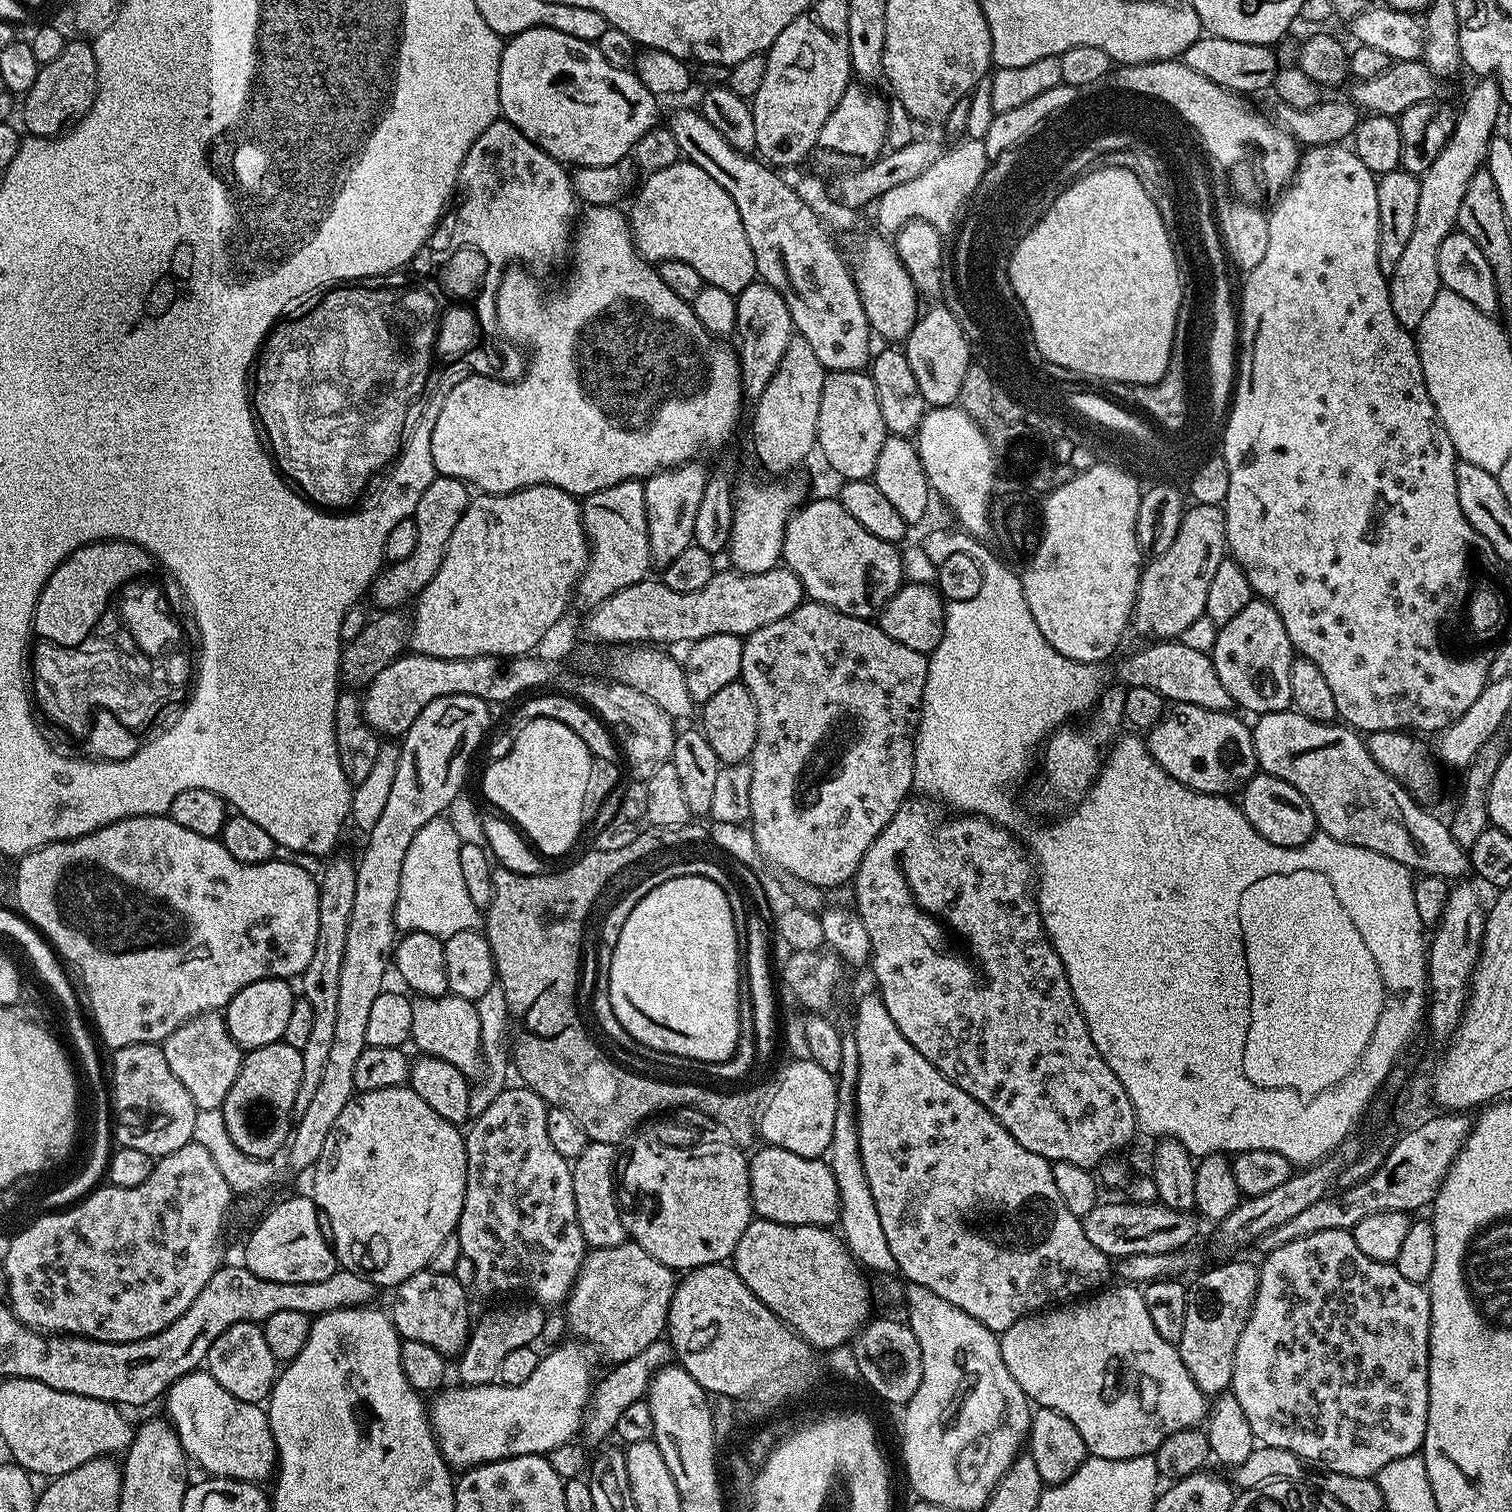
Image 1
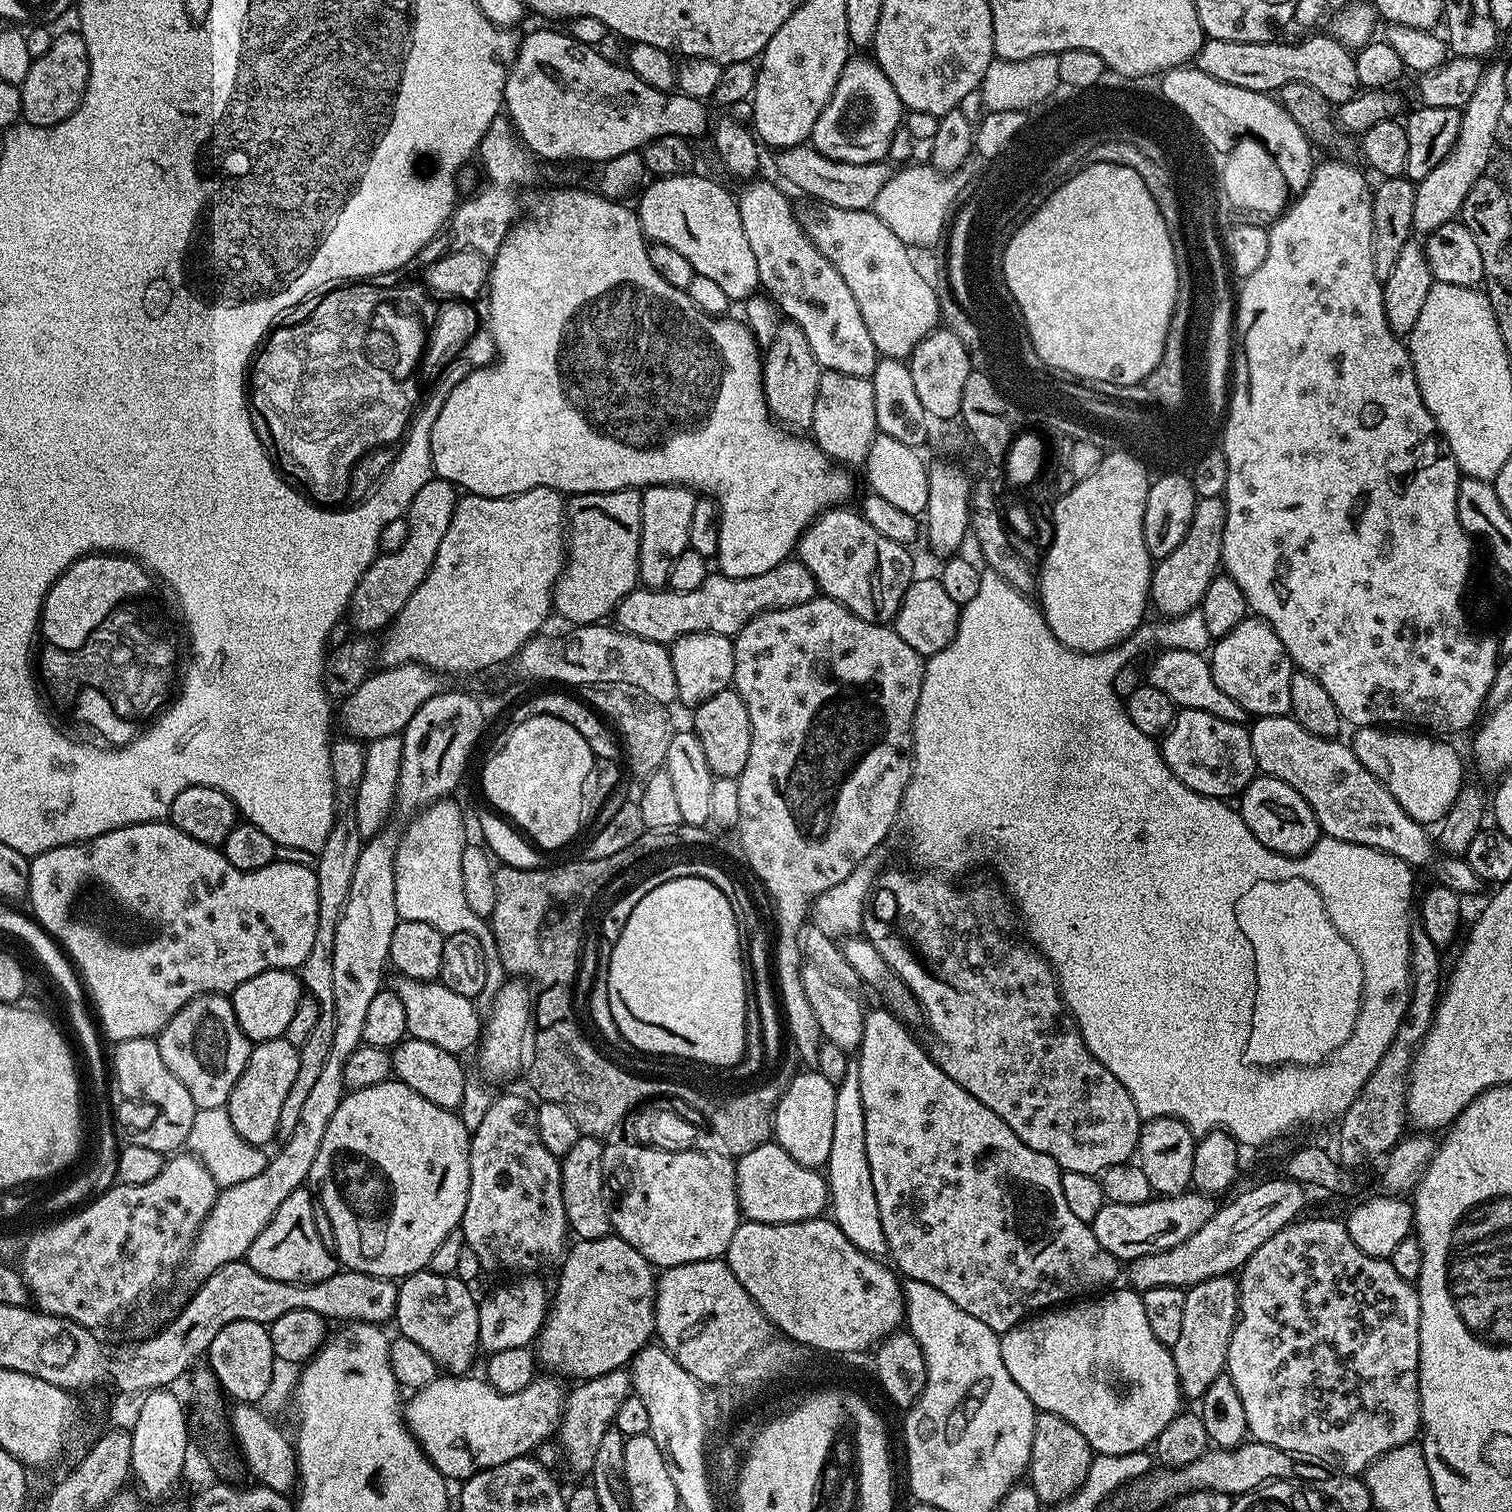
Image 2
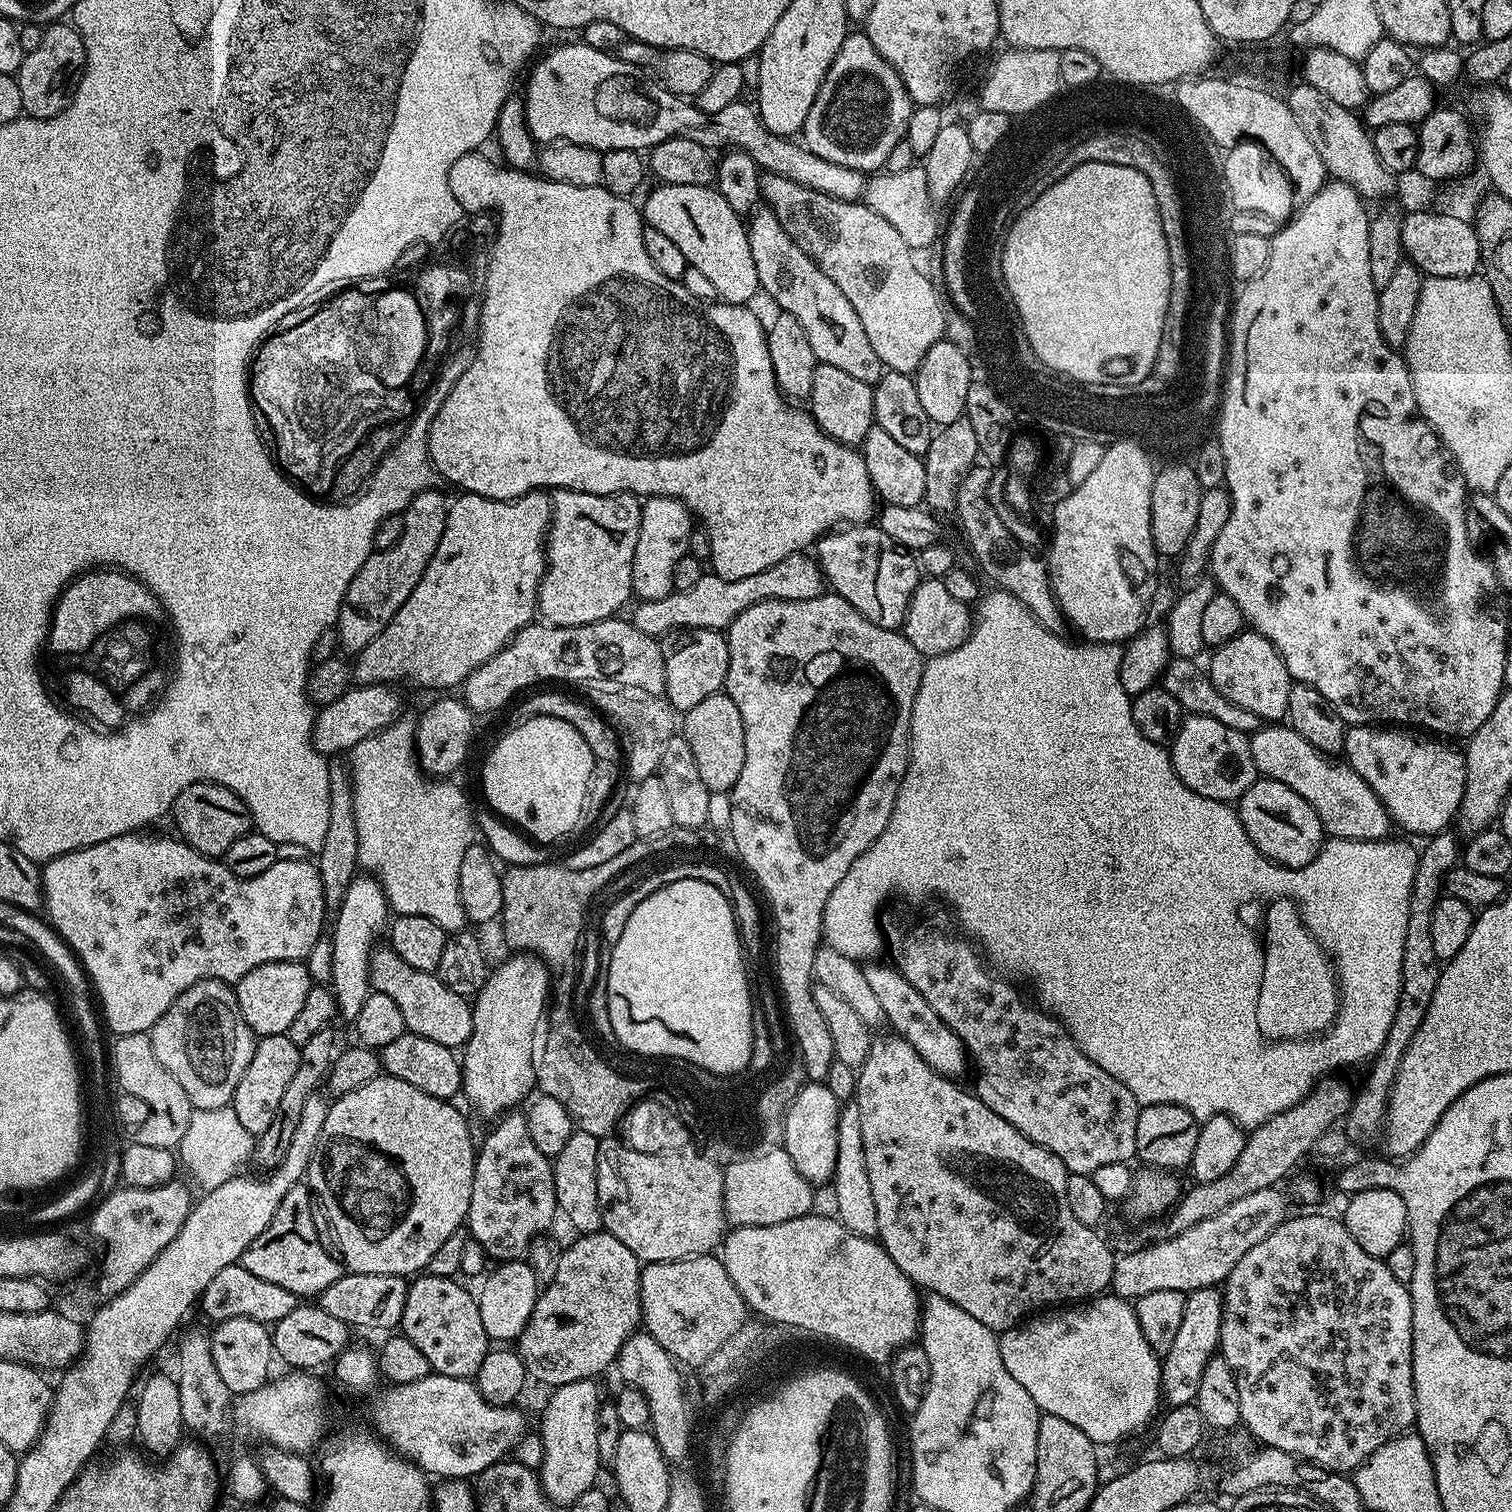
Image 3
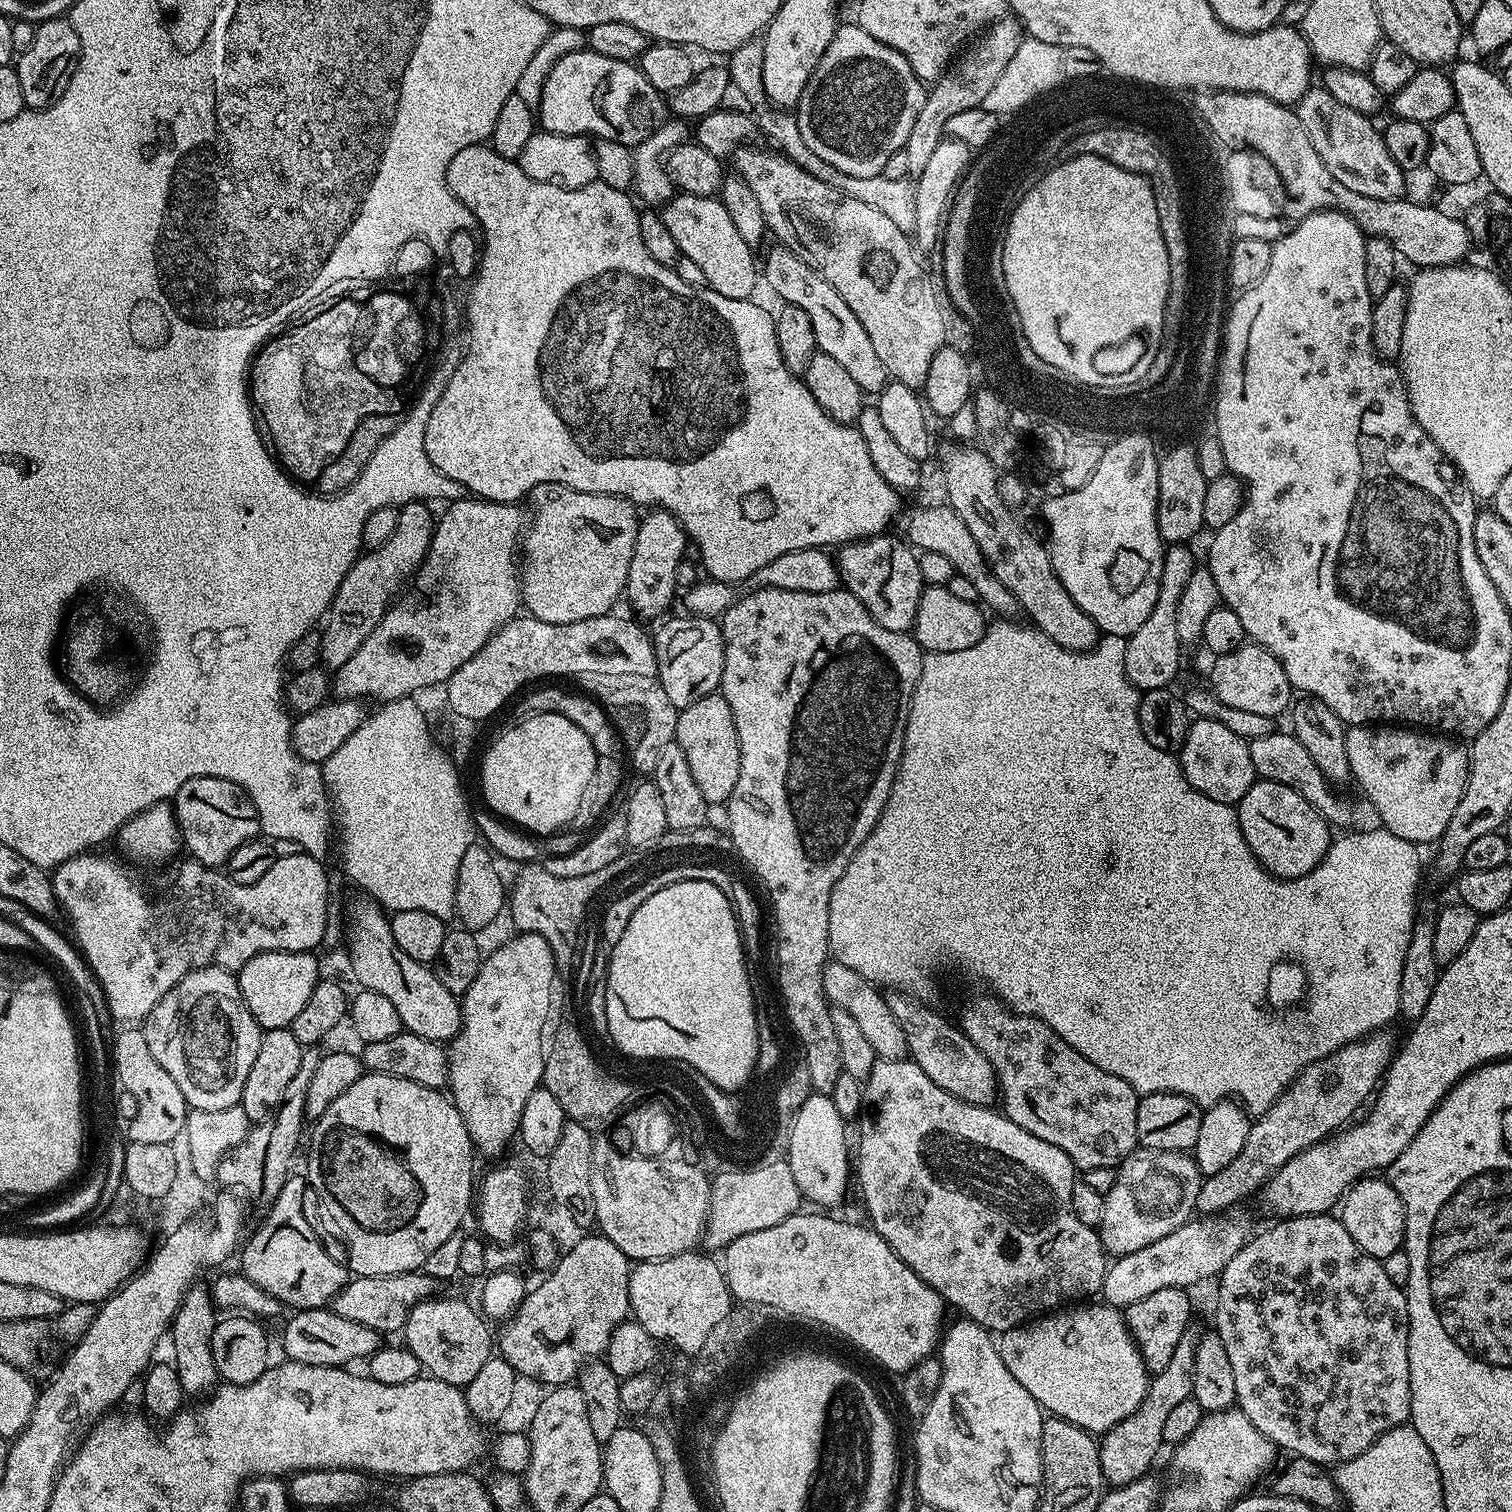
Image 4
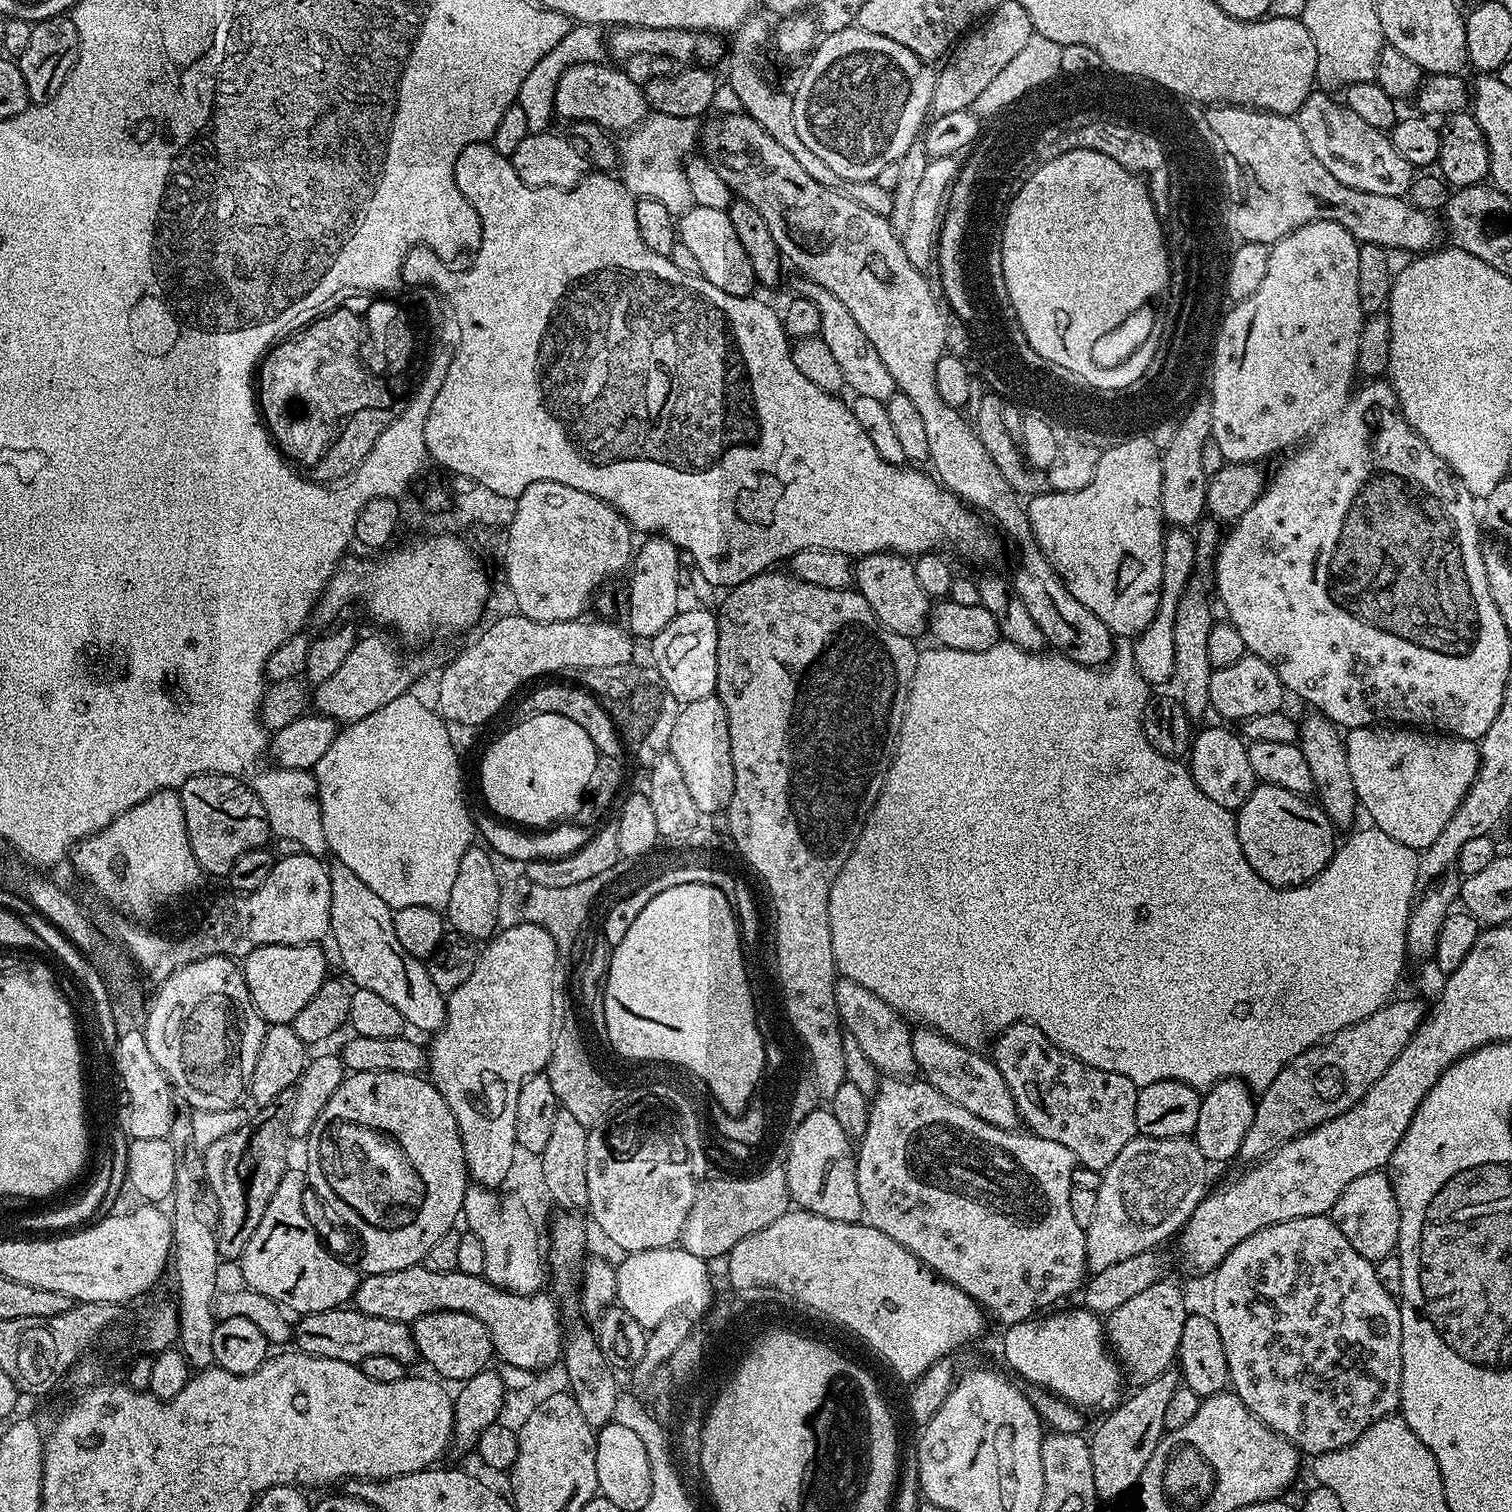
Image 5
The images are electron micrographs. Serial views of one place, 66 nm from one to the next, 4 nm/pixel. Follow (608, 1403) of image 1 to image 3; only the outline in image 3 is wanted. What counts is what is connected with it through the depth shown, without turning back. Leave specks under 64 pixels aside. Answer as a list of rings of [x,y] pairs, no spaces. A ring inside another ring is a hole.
[[[595,1379],[579,1380],[551,1389],[552,1397],[544,1408],[538,1433],[544,1457],[538,1469],[540,1484],[549,1500],[557,1506],[573,1504],[597,1483],[602,1461],[598,1450],[598,1414],[602,1397]]]

